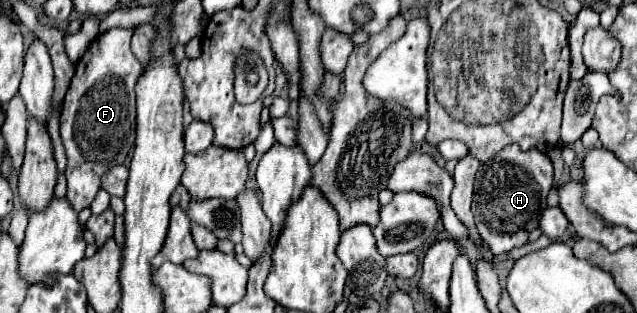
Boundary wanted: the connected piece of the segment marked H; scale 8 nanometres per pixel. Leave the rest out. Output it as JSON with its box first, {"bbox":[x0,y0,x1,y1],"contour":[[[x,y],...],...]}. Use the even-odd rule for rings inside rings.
{"bbox":[472,145,554,257],"contour":[[[508,145],[504,151],[480,165],[474,183],[472,213],[476,227],[494,257],[508,253],[512,247],[528,243],[530,231],[538,227],[538,219],[546,209],[546,197],[552,189],[554,165],[540,149],[522,151]]]}

